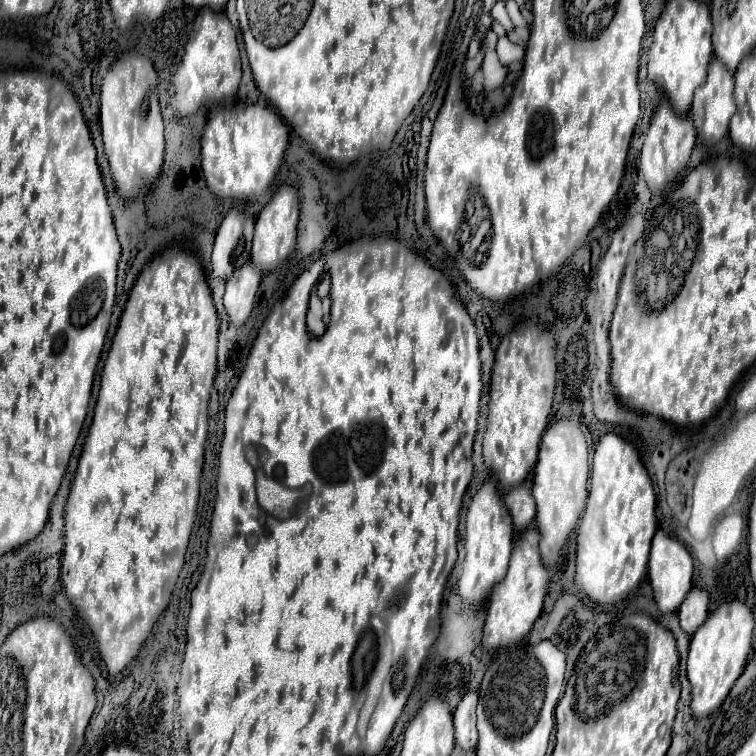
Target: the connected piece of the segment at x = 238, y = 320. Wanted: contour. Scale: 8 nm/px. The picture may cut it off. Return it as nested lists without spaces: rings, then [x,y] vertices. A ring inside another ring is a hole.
[[[246,263],[246,267],[242,267],[242,271],[236,271],[226,281],[224,307],[226,307],[228,319],[234,327],[242,327],[248,321],[260,281],[262,281],[262,275],[258,275],[258,271],[254,271],[252,263]]]

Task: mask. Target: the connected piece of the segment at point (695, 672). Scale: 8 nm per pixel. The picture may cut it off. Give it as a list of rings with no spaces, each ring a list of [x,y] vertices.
[[[732,601],[722,603],[710,619],[692,635],[690,653],[688,653],[688,681],[692,685],[692,715],[706,717],[714,713],[724,699],[728,697],[732,685],[742,675],[748,661],[750,643],[754,631],[754,617],[746,603]]]

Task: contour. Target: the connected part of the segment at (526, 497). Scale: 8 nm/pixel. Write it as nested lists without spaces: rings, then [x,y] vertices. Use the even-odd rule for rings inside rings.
[[[528,479],[526,483],[522,483],[522,487],[514,487],[514,491],[508,491],[504,495],[504,503],[510,511],[514,529],[518,533],[522,533],[536,517],[536,503],[532,497],[532,481]]]

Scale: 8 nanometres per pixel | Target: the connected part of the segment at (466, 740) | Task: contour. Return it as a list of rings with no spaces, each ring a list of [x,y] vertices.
[[[468,691],[462,701],[458,703],[458,709],[454,713],[454,727],[456,727],[456,745],[464,751],[474,751],[478,745],[478,731],[476,731],[476,705],[478,705],[478,693]]]

